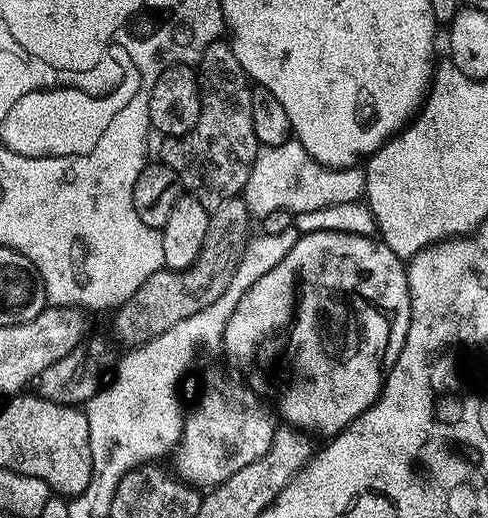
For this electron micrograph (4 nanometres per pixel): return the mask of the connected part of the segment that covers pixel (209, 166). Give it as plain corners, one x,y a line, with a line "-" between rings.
225,40
210,44
196,71
201,93
199,120
183,137
166,137
159,158
176,172
182,187
212,212
242,193
256,159
259,143
251,120
253,86
243,64
235,60
233,47

